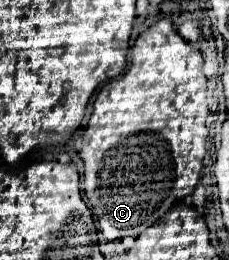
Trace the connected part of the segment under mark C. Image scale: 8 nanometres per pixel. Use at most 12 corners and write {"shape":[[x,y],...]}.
{"shape":[[161,17],[101,87],[83,191],[105,241],[193,193],[203,57]]}

